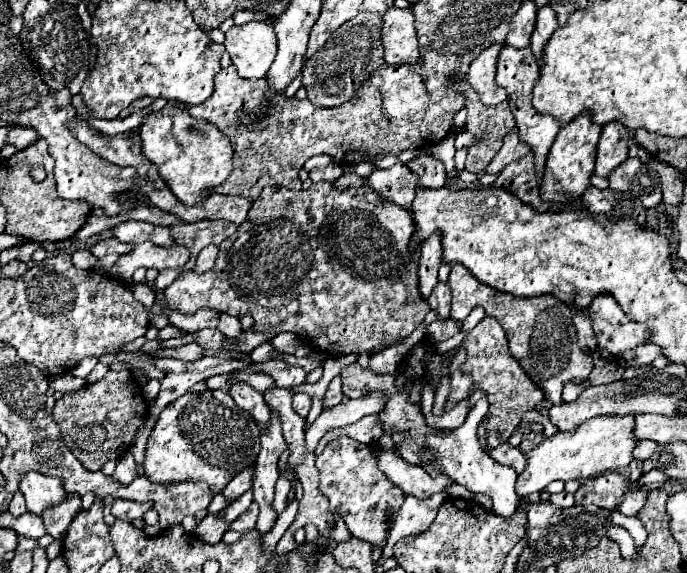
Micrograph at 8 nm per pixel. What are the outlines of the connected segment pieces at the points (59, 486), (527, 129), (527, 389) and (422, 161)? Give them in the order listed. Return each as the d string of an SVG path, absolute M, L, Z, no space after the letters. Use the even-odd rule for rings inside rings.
M28 473L22 481L22 493L26 497L26 507L34 515L42 515L44 509L66 501L68 493L64 481L58 477L46 477L42 473Z
M504 47L498 55L498 63L496 63L498 71L496 71L496 81L500 87L504 87L508 91L508 103L512 109L512 115L516 119L516 129L520 135L520 141L530 145L530 151L534 153L534 169L536 169L536 177L542 177L542 153L550 151L550 145L554 143L558 131L560 131L560 123L548 115L540 115L534 107L532 107L532 87L538 81L540 75L540 67L530 51L530 47L526 47L524 51L516 51L512 47Z
M484 317L472 331L466 333L464 343L468 359L464 365L464 371L468 371L474 377L476 389L484 391L490 401L488 411L488 423L486 423L486 437L490 447L498 447L508 441L508 437L514 433L514 429L522 423L522 417L526 411L532 411L540 407L544 401L544 391L536 387L536 383L526 375L526 371L520 367L516 359L508 353L506 333L492 317Z
M422 151L416 159L408 163L410 171L418 175L418 185L424 189L440 189L446 183L444 165L434 159L428 151Z

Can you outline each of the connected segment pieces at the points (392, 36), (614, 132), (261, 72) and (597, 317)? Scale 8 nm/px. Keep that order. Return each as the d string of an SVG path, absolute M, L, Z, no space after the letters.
M390 7L382 25L384 59L390 65L420 63L418 37L414 29L414 15L410 9Z
M614 121L604 125L598 141L594 173L606 177L616 165L620 165L628 157L628 141L630 141L630 133L622 123Z
M250 21L226 33L226 51L240 77L262 79L276 57L276 35L270 21Z
M610 293L596 295L586 311L592 321L598 349L610 351L612 357L620 357L624 351L650 343L648 325L628 319Z

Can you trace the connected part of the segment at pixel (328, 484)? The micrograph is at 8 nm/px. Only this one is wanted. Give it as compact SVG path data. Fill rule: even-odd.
M340 437L338 441L330 441L324 451L316 455L316 467L320 471L320 491L330 499L332 511L342 515L350 533L368 541L372 547L384 549L394 517L406 495L378 469L378 453L372 447L372 443Z

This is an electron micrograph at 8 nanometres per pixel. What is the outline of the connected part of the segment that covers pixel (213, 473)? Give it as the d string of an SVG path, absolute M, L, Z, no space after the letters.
M226 391L188 393L170 403L156 421L142 463L150 481L170 485L180 481L206 483L212 495L222 493L232 475L256 463L260 451L260 429L248 411L236 407Z

